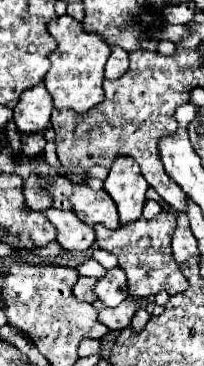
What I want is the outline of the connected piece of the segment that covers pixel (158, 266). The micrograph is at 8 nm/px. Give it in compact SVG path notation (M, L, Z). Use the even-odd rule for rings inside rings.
M164 211L150 221L140 217L138 221L126 223L126 227L118 227L118 229L106 229L100 223L94 225L96 247L118 257L118 265L128 275L130 297L148 297L148 295L156 295L158 291L168 291L168 295L176 295L186 289L186 277L182 275L170 247L174 227L176 227L176 217Z

